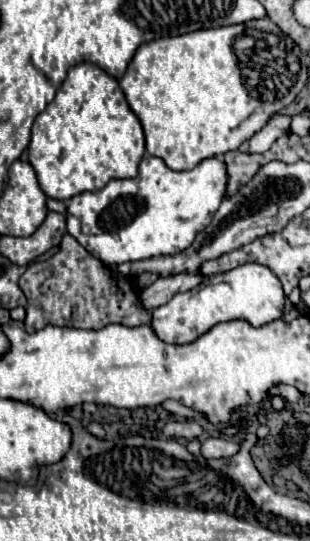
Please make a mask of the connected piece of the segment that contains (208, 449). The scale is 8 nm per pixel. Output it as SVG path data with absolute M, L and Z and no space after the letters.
M206 438L202 442L202 456L206 460L217 459L221 457L230 457L240 450L240 445L230 440L218 438Z

